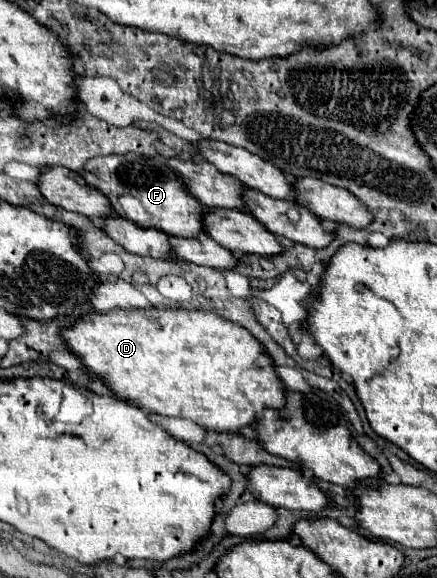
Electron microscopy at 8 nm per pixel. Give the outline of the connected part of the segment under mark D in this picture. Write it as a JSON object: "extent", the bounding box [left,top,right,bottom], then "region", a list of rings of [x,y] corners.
{"extent":[61,308,285,432],"region":[[[143,308],[143,310],[111,310],[107,314],[101,312],[91,312],[85,314],[81,318],[77,318],[77,322],[73,326],[63,328],[61,332],[67,348],[81,360],[83,370],[93,378],[93,380],[101,380],[117,398],[135,404],[147,412],[155,412],[161,416],[169,416],[169,418],[189,418],[195,424],[199,424],[205,430],[215,430],[215,432],[235,432],[243,426],[251,426],[255,418],[261,418],[265,408],[283,408],[285,404],[285,388],[281,384],[281,380],[275,376],[273,372],[273,362],[265,356],[263,346],[239,324],[223,320],[221,316],[215,316],[213,312],[203,312],[203,310],[171,310],[171,308]]]}

